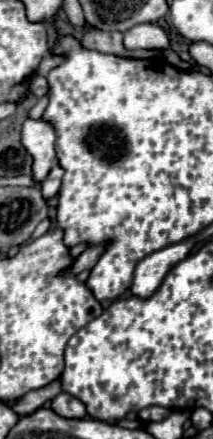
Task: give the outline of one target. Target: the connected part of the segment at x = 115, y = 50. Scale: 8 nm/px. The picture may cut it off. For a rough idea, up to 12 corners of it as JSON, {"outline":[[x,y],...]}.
{"outline":[[88,31],[82,45],[102,53],[136,57],[162,55],[146,49],[126,51],[120,31]]}

